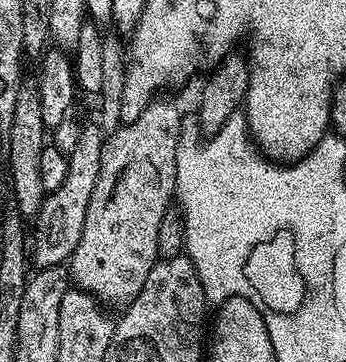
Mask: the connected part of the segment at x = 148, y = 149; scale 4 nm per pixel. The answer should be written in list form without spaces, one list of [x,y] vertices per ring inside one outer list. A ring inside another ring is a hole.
[[[161,99],[151,100],[140,118],[123,123],[115,132],[109,133],[100,158],[100,178],[96,178],[96,190],[92,190],[92,202],[88,202],[88,214],[84,214],[84,230],[68,261],[69,279],[106,306],[125,306],[137,298],[144,282],[148,282],[148,274],[160,259],[156,234],[166,209],[171,207],[176,196],[178,143],[184,119],[184,113],[176,105]]]

